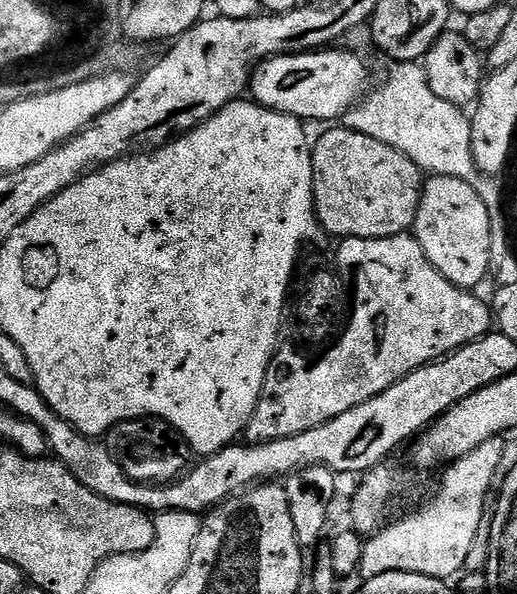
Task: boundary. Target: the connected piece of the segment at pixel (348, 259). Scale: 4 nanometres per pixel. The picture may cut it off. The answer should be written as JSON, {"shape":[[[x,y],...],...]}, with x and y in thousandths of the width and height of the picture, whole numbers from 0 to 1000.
{"shape":[[[779,396],[776,399],[745,399],[743,402],[689,402],[677,399],[677,412],[669,412],[669,419],[662,419],[662,441],[669,446],[700,446],[700,453],[692,453],[692,519],[698,520],[696,535],[689,542],[677,562],[646,557],[638,574],[627,584],[627,601],[623,611],[615,614],[615,621],[605,625],[588,625],[588,614],[578,613],[565,601],[559,588],[540,586],[530,596],[530,603],[522,608],[522,623],[515,626],[515,640],[518,643],[518,668],[495,685],[495,692],[487,699],[487,705],[476,714],[472,736],[482,747],[516,749],[522,742],[532,742],[544,736],[571,736],[588,726],[596,726],[603,719],[619,719],[627,712],[634,712],[642,705],[650,705],[650,699],[665,699],[665,692],[681,692],[681,685],[696,685],[696,678],[712,678],[712,672],[720,672],[727,665],[735,665],[743,658],[750,658],[750,652],[758,652],[774,638],[781,638],[797,625],[805,625],[812,618],[820,618],[832,608],[853,608],[855,603],[880,594],[890,584],[897,584],[905,577],[913,577],[921,571],[938,567],[952,554],[952,520],[946,512],[940,513],[923,498],[923,492],[907,487],[894,487],[886,480],[878,480],[867,470],[859,470],[859,463],[851,463],[851,456],[843,456],[843,449],[836,449],[832,438],[820,429],[820,423],[812,416],[812,409],[797,396]]]}

